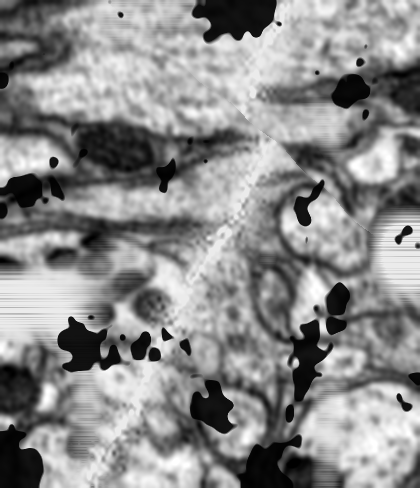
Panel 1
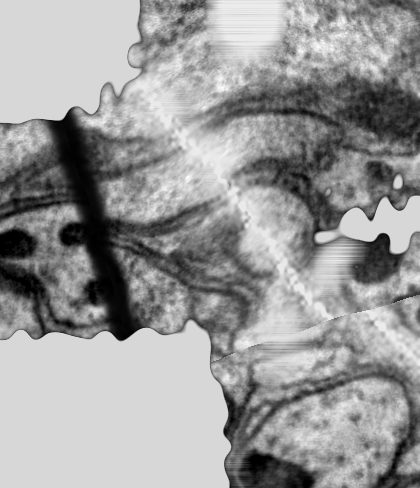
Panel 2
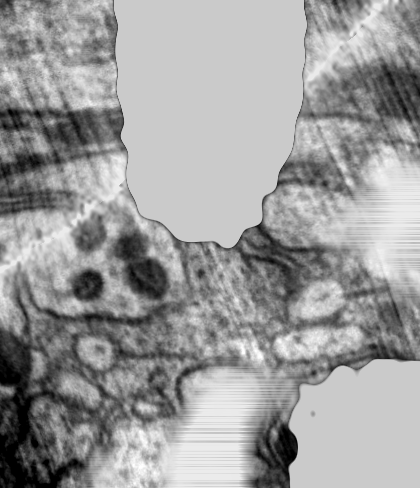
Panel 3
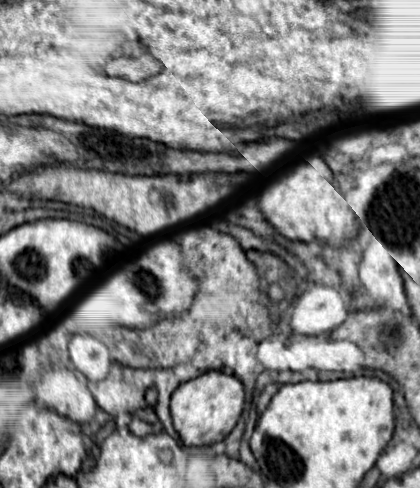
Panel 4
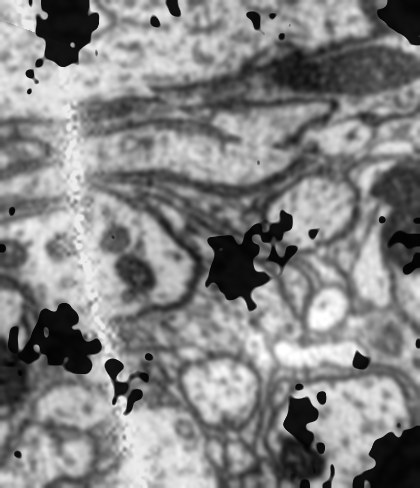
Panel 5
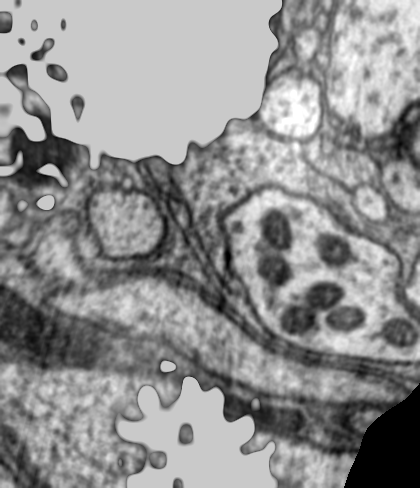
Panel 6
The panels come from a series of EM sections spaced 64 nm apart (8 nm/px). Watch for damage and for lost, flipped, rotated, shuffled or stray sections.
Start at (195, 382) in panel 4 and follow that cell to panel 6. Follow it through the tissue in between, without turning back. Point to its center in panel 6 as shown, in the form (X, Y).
(291, 104)

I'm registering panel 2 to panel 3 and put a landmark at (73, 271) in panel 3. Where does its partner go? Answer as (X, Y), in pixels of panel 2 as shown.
(89, 280)

